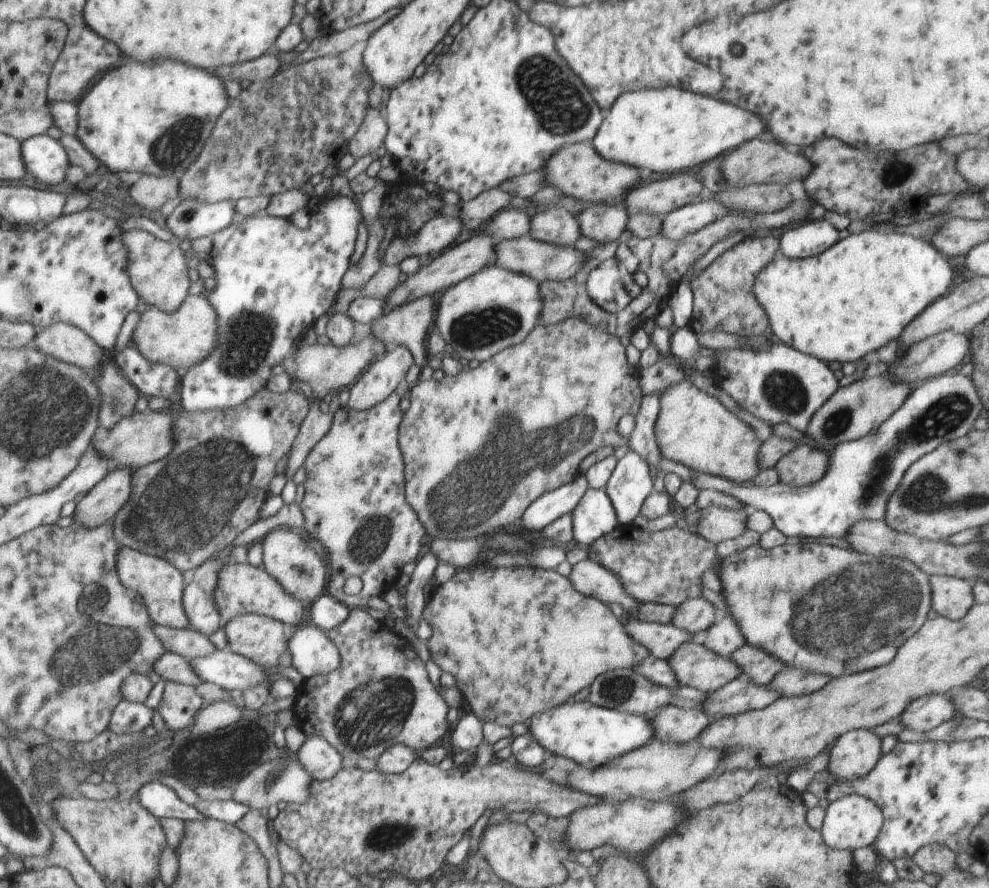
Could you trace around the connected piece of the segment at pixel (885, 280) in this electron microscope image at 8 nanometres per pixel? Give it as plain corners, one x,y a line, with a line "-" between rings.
869,229
860,232
860,234
850,234
850,236
846,236
844,240
836,242
836,244
828,248
825,252
804,259
790,259
784,257
779,249
773,262
770,262
768,267
765,267
758,274
753,292
758,303
764,308
769,318
768,331
775,335
777,341
806,355
811,355
812,357
825,361
826,363
857,363
858,359
868,357
869,355
871,357
874,356
875,353
883,346
886,346
888,342
898,340
902,332
906,329
906,326
909,326
910,322
912,322
915,317
918,317
930,304
933,304
936,300
939,300
942,296
950,292
950,285
954,280
954,270
952,270
952,266
950,266
950,262
948,262
947,259
948,258
944,254
941,254
931,242
926,242
926,240
914,238
914,236
908,234
886,234
886,232
878,232
878,230

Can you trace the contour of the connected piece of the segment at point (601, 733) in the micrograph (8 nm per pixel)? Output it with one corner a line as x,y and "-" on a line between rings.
569,700
561,706
535,715
528,724
528,734
533,736
547,754
569,758
588,770
601,768
655,739
653,724
645,715
598,707
588,700

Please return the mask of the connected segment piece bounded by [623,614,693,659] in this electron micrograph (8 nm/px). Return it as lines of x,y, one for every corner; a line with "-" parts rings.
626,614
623,619
628,634
633,640
649,650
658,659
670,659
678,648
690,641
693,634
671,624
646,623
635,614

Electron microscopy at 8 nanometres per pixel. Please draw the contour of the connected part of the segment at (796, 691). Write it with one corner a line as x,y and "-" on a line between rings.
786,666
769,686
779,692
779,697
800,697
821,690
831,680
830,675
811,674

